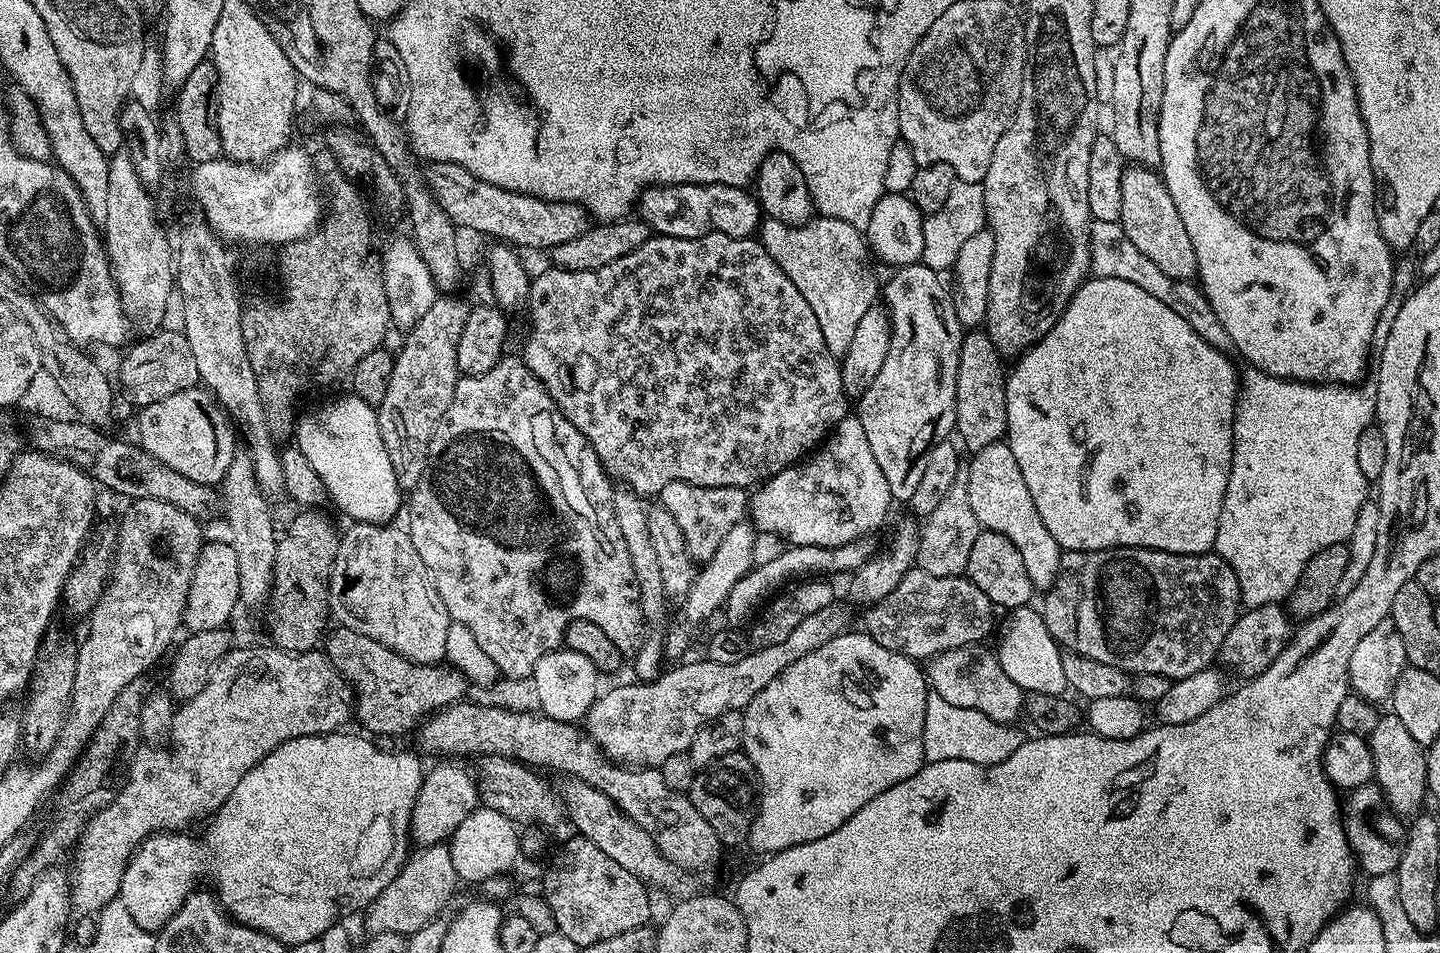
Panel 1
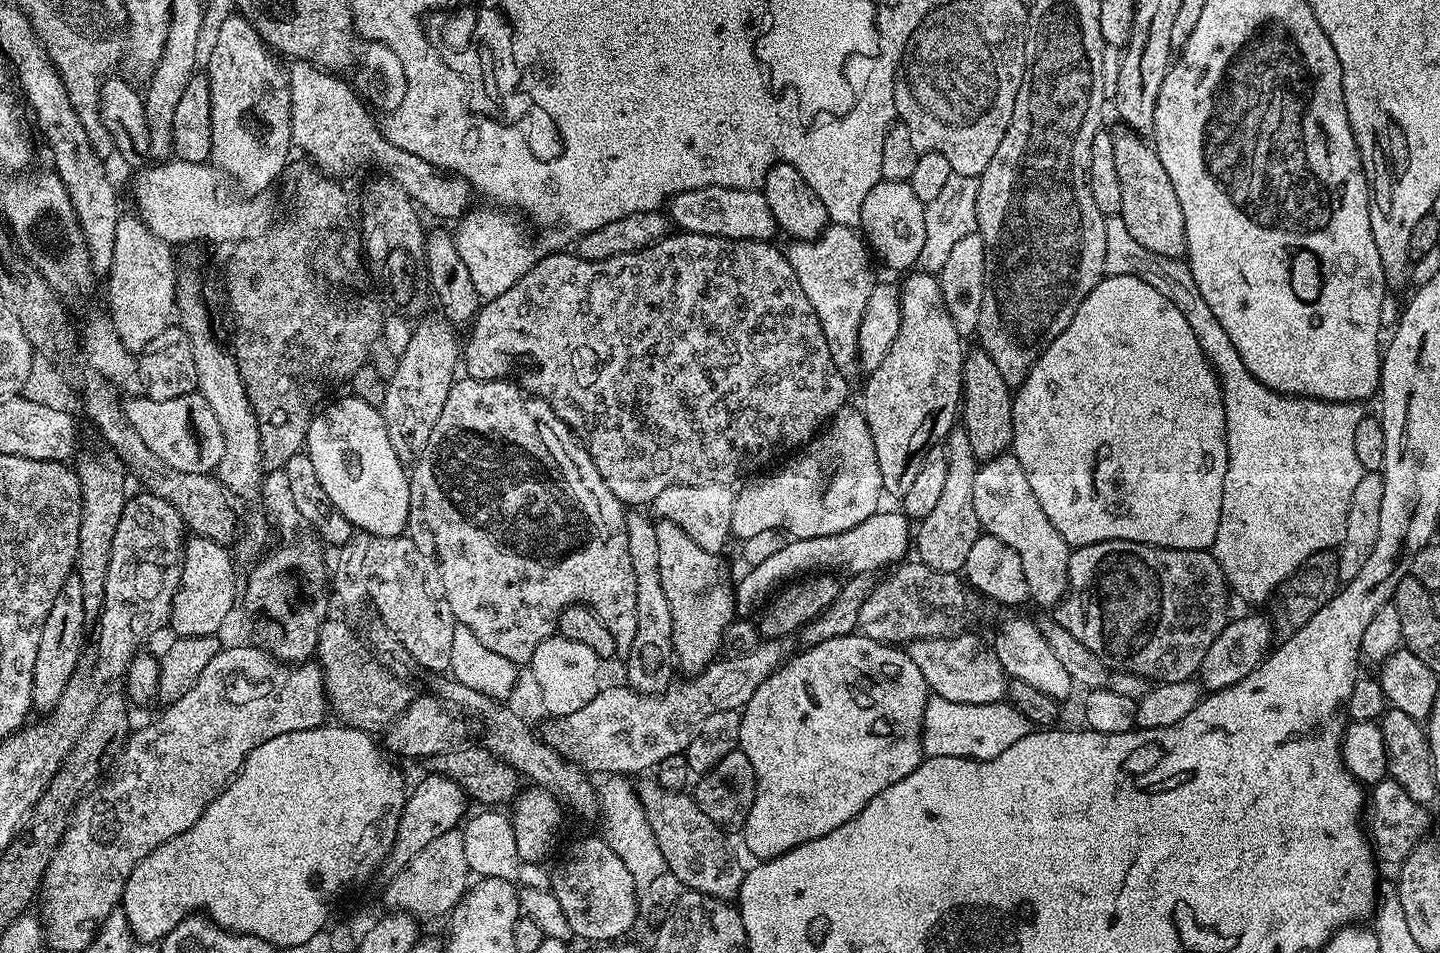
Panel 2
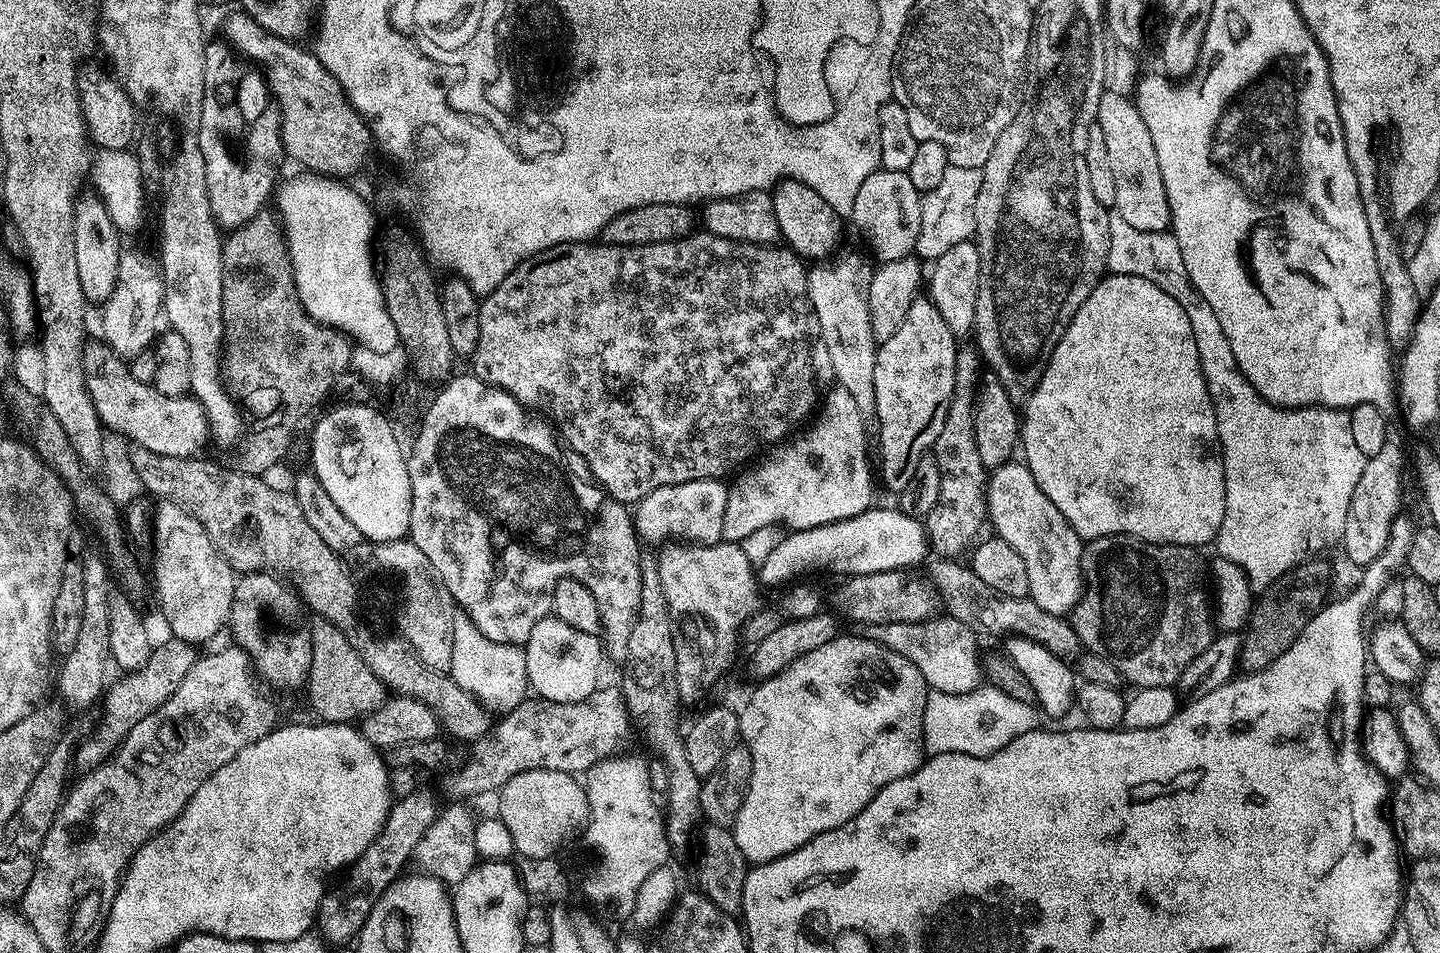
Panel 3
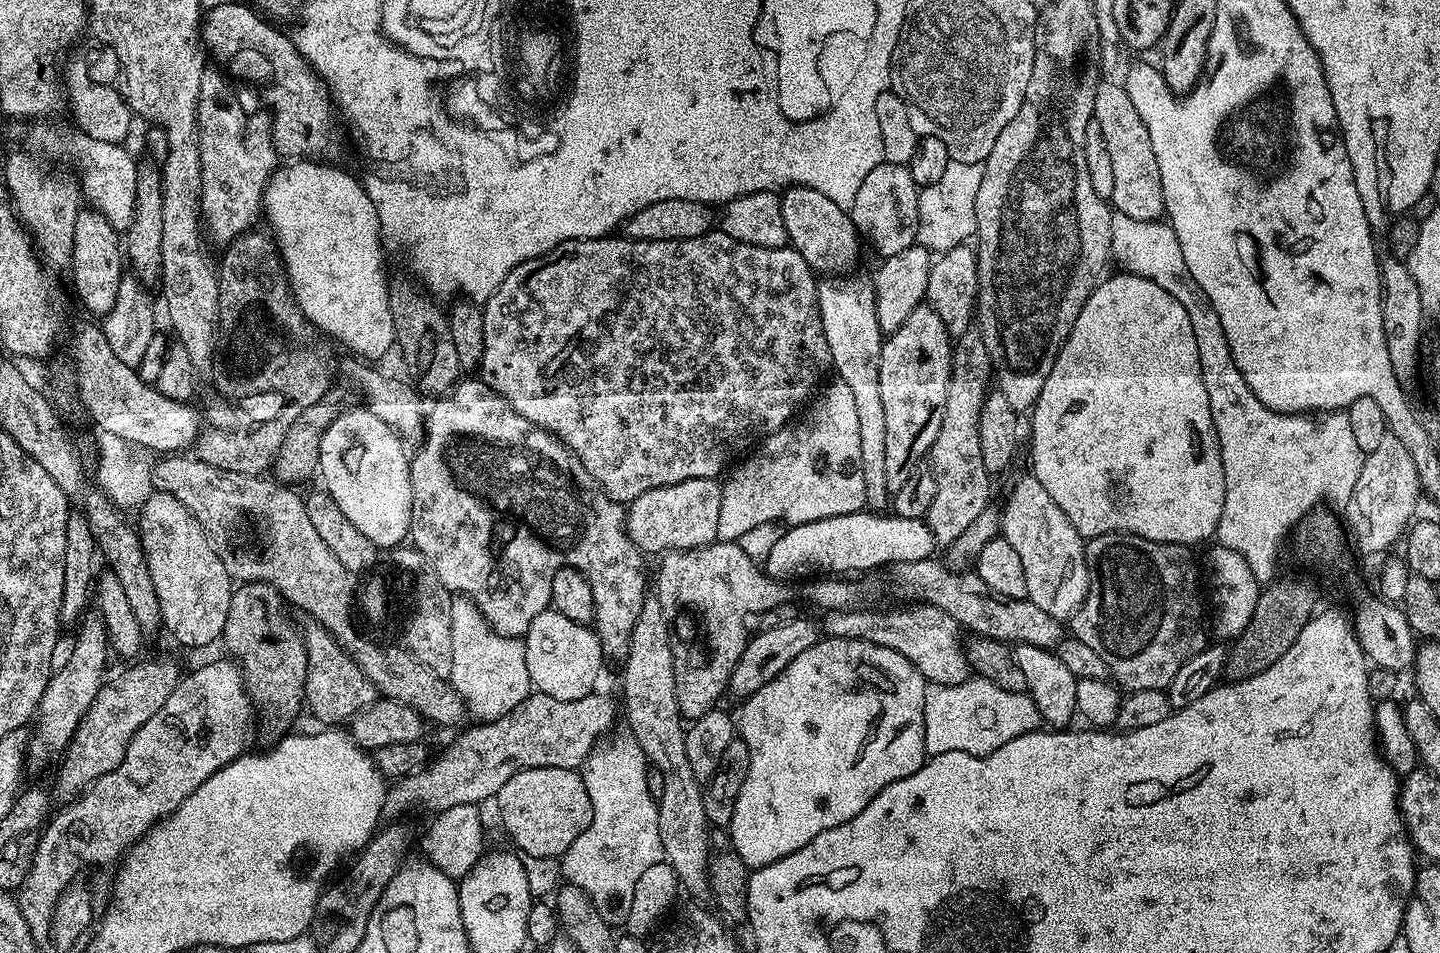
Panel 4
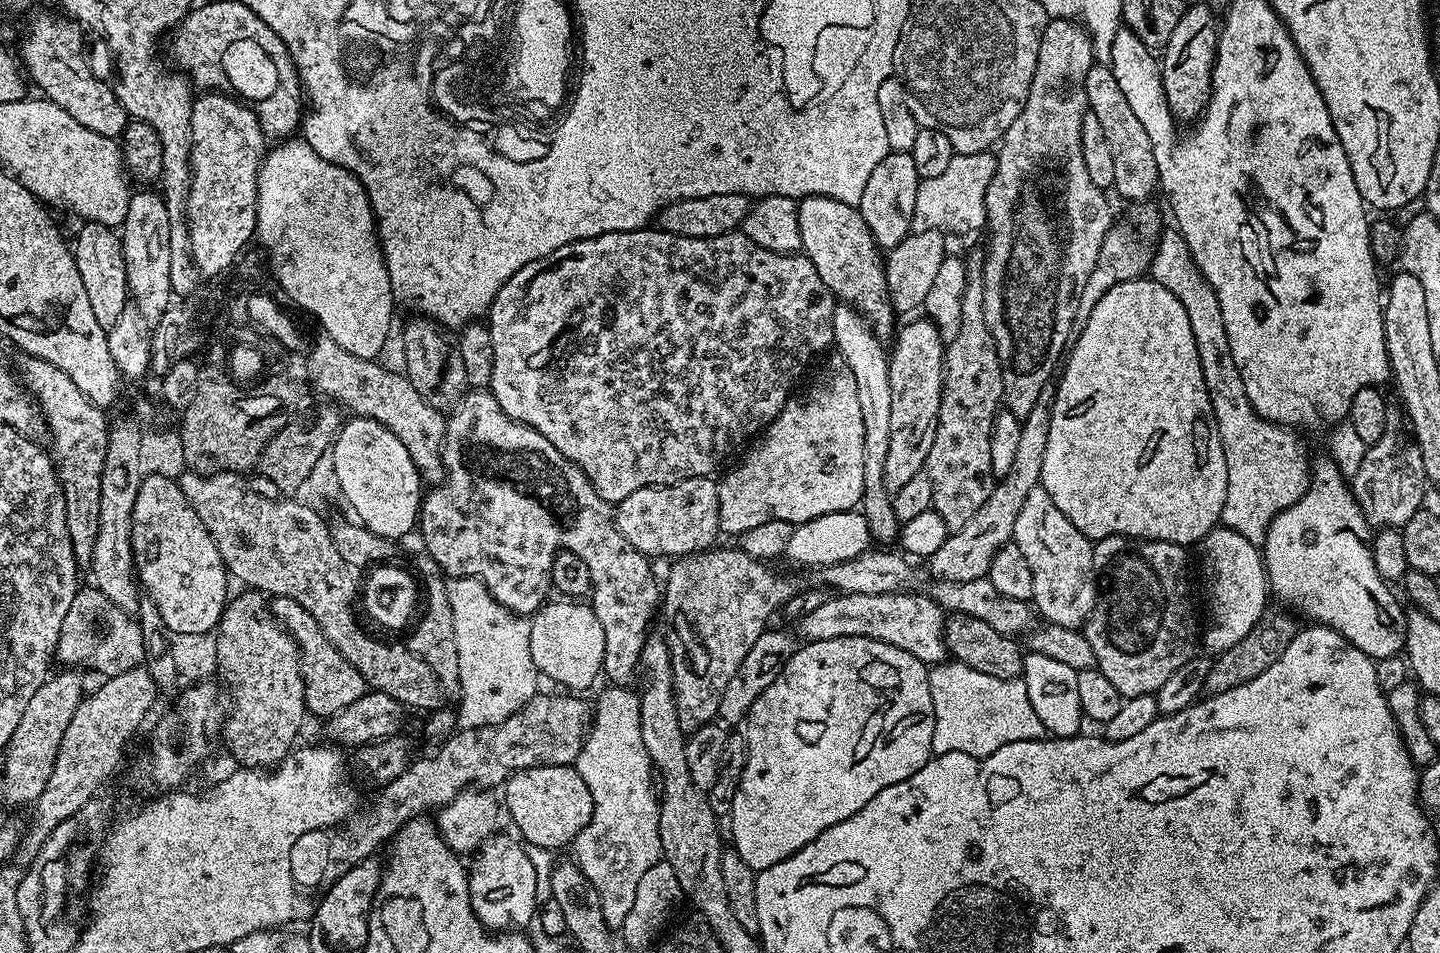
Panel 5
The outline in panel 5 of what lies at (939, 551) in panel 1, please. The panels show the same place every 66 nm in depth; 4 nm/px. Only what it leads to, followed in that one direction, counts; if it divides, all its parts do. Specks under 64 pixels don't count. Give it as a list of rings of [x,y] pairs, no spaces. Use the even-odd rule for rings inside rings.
[[[979,255],[968,256],[968,281],[962,298],[962,327],[958,329],[958,338],[947,341],[944,349],[944,389],[942,402],[938,410],[938,430],[934,438],[934,446],[930,446],[926,471],[932,479],[932,508],[940,515],[949,533],[962,530],[974,514],[978,514],[978,506],[990,498],[994,487],[992,467],[990,466],[990,434],[994,426],[994,418],[1001,411],[1004,403],[1004,383],[1002,382],[1002,366],[998,362],[998,350],[992,337],[992,329],[986,326],[984,313],[984,262]]]

